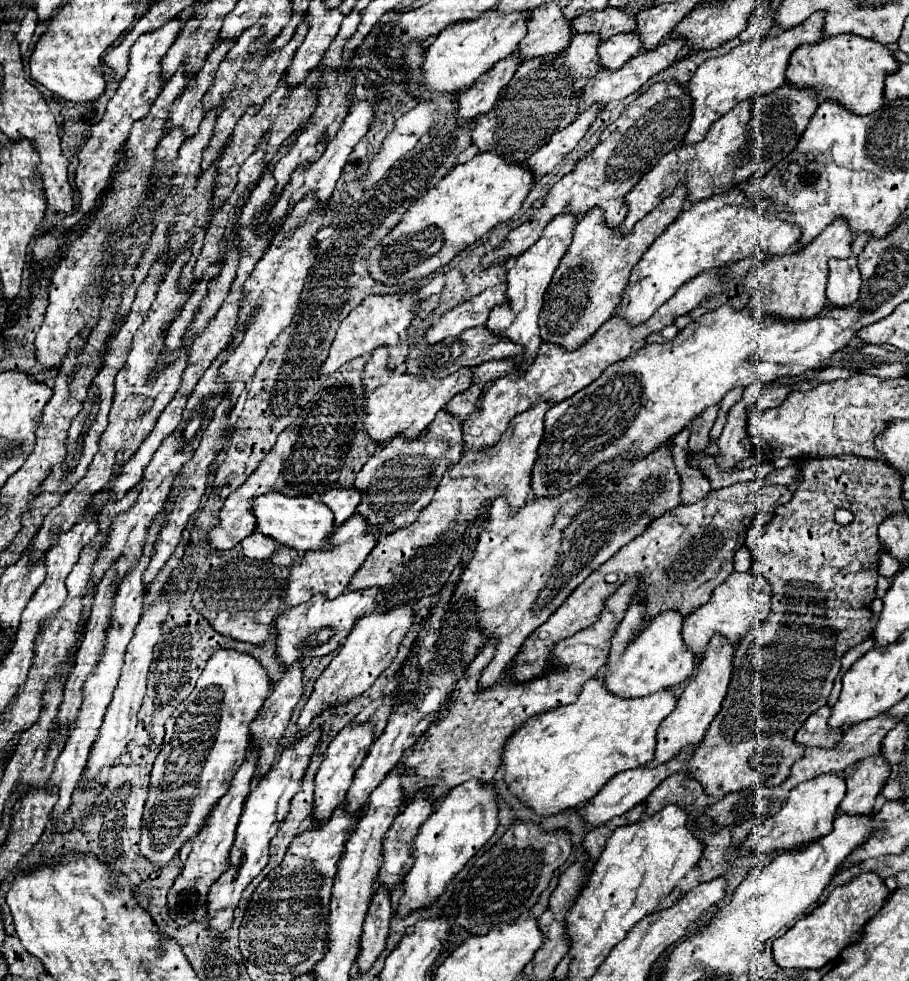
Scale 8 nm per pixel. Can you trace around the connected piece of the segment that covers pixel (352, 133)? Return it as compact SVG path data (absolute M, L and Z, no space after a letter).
M357 100L355 104L351 104L351 110L349 110L347 118L343 120L343 126L339 128L339 132L335 134L335 138L327 142L327 148L325 148L323 156L321 156L319 160L315 160L315 164L309 164L307 168L297 168L297 170L293 172L291 184L287 184L287 188L283 188L283 194L281 194L281 198L283 198L287 204L273 208L273 212L269 214L269 218L265 220L265 224L261 226L261 232L267 230L267 228L271 228L271 226L281 224L281 222L283 222L281 216L283 216L283 214L289 214L289 212L293 210L293 206L295 206L307 192L311 192L311 190L317 192L317 198L319 198L321 202L329 200L329 196L333 194L335 184L337 184L337 180L339 180L339 176L341 176L341 172L343 172L343 166L347 164L347 158L349 158L351 150L353 150L355 144L367 134L367 130L369 130L369 126L371 126L373 118L375 118L375 104L371 104L371 100Z

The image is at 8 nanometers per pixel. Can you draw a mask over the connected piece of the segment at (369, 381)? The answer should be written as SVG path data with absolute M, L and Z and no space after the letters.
M375 348L371 360L365 366L363 374L363 386L367 394L365 404L365 432L379 442L387 442L395 438L397 434L403 434L407 438L417 438L431 420L435 420L437 412L445 408L445 404L459 392L467 390L473 380L473 368L459 368L459 372L453 372L445 378L431 378L431 380L419 380L419 376L411 376L407 372L389 370L389 348Z

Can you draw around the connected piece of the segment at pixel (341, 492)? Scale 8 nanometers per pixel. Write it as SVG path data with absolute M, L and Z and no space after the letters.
M331 488L325 492L325 504L333 510L335 514L335 524L343 524L347 518L355 514L357 504L361 502L363 492L357 488Z

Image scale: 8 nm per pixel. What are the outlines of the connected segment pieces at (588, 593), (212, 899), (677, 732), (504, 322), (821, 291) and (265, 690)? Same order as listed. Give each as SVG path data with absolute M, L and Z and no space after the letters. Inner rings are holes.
M749 480L749 482L737 482L737 484L731 484L727 488L719 488L719 490L711 490L707 492L701 500L693 502L693 504L679 504L675 510L671 512L665 512L663 516L659 516L657 520L653 520L647 530L633 538L629 544L625 544L611 560L607 560L607 564L603 564L603 568L597 568L563 604L557 612L551 614L551 618L541 624L531 636L529 640L525 642L525 650L519 652L519 656L513 660L511 664L511 670L513 670L513 676L515 680L531 680L539 674L545 672L547 664L549 664L549 654L551 654L551 646L557 642L557 640L563 640L567 636L573 636L575 632L591 626L601 610L603 610L603 604L605 600L617 590L617 586L621 586L629 576L643 576L641 584L639 584L639 596L643 596L647 600L647 616L655 616L667 608L675 608L675 610L681 610L685 616L691 614L695 608L699 608L701 604L705 604L709 600L709 596L713 594L713 590L723 584L727 580L727 576L731 576L733 572L733 556L735 552L741 548L743 544L743 538L747 536L747 528L751 528L751 522L753 518L759 514L759 512L769 512L769 518L771 514L775 512L775 508L779 504L785 504L792 499L793 493L787 486L777 486L777 484L765 484L765 480Z
M313 730L313 732L297 738L291 746L287 746L279 754L277 764L253 784L253 788L251 788L245 804L243 804L243 814L241 814L241 820L239 820L239 826L237 826L235 844L231 848L231 856L229 856L229 868L211 886L211 890L207 894L207 902L209 902L207 912L209 912L209 918L211 918L209 926L217 934L223 934L231 926L233 910L237 908L237 904L241 900L241 892L267 866L267 862L269 862L269 840L275 836L275 832L279 828L279 822L287 816L289 800L301 788L303 774L305 774L305 770L309 766L313 750L315 750L315 746L319 742L319 732L321 730Z
M715 634L711 638L711 644L707 644L707 652L703 652L701 662L697 664L697 674L689 680L687 688L683 690L675 710L663 720L657 732L657 750L655 750L655 762L663 764L671 760L683 746L687 744L699 744L703 740L709 724L717 716L733 672L733 656L735 656L735 644L731 644L725 636Z
M561 212L559 216L555 216L543 230L541 238L523 254L519 254L507 274L507 306L497 306L495 310L491 310L489 320L487 320L487 328L501 332L503 336L507 336L509 340L515 340L517 344L525 346L525 366L531 364L531 360L537 356L539 346L541 346L541 338L539 338L539 312L541 312L541 304L543 304L543 294L551 282L551 276L555 272L555 268L559 266L559 260L563 258L563 254L567 252L569 244L571 244L571 236L575 230L579 216L571 216L571 212Z
M833 220L825 232L821 232L815 240L811 240L807 246L793 254L785 256L769 256L761 266L753 268L749 276L749 284L753 286L753 298L749 302L749 308L753 308L759 316L773 314L787 320L797 318L813 318L823 310L823 304L827 300L825 286L829 278L827 262L829 258L849 258L853 252L853 238L855 234L849 230L847 220Z
M217 650L209 660L207 666L197 680L195 690L187 700L183 700L173 714L169 716L165 724L165 740L163 748L155 760L155 766L151 770L151 786L149 786L149 798L145 804L143 814L143 834L139 842L139 850L145 858L149 858L153 864L169 864L169 860L181 850L181 846L201 828L217 800L223 796L223 792L229 790L231 778L245 760L245 754L249 750L249 724L257 716L259 708L263 706L263 700L271 692L271 680L267 678L267 670L253 660L247 652L235 652L235 650ZM195 700L203 700L207 708L215 708L215 716L207 714L203 710L203 704L197 706Z

